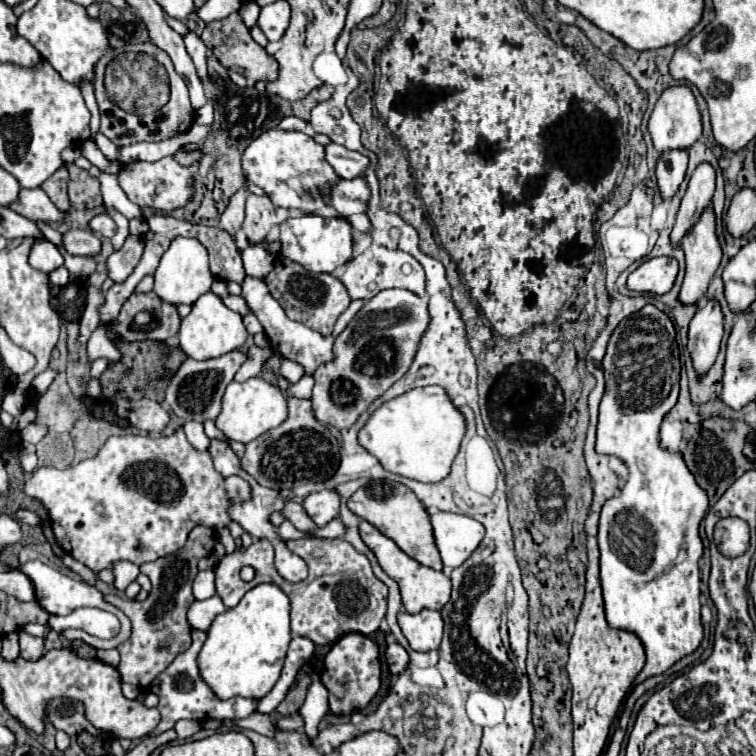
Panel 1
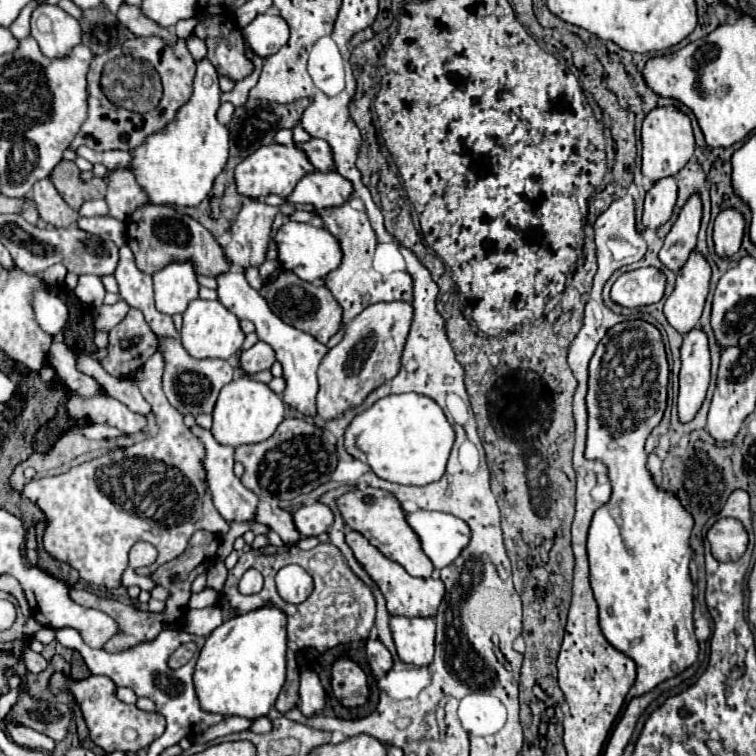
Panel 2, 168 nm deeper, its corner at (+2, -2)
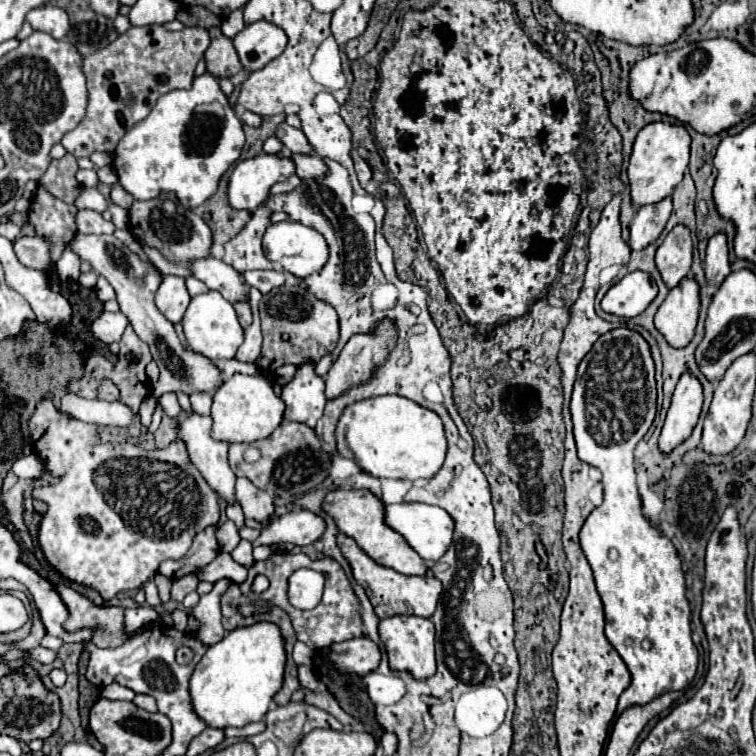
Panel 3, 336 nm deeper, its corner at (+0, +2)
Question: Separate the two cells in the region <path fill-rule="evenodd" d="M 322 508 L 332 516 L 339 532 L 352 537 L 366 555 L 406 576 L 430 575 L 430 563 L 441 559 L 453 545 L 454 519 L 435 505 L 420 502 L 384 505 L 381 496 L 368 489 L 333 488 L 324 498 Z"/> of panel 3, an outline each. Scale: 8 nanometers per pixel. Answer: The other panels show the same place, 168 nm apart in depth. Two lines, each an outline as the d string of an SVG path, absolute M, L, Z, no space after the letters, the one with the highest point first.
M333 488L329 490L324 498L322 508L332 516L339 532L352 537L358 543L358 546L362 548L362 551L379 565L392 568L406 576L430 575L430 563L422 559L408 545L408 541L386 523L385 505L381 496L377 497L368 489Z
M408 503L385 505L386 523L394 531L398 531L408 545L422 557L425 561L433 563L441 559L442 556L453 545L455 523L448 511L435 505L426 505L426 503Z

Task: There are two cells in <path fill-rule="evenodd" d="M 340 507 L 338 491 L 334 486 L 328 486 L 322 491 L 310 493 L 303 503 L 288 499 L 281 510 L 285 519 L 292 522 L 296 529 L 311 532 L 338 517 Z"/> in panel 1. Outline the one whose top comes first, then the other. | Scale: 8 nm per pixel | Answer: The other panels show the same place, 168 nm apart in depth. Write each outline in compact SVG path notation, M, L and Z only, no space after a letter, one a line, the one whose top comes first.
M334 486L310 493L303 501L305 513L318 527L324 527L331 519L339 516L341 500Z
M288 499L287 503L284 505L284 508L281 510L283 511L285 519L288 519L288 521L292 522L296 529L306 532L319 529L318 525L316 525L310 516L305 513L302 503Z

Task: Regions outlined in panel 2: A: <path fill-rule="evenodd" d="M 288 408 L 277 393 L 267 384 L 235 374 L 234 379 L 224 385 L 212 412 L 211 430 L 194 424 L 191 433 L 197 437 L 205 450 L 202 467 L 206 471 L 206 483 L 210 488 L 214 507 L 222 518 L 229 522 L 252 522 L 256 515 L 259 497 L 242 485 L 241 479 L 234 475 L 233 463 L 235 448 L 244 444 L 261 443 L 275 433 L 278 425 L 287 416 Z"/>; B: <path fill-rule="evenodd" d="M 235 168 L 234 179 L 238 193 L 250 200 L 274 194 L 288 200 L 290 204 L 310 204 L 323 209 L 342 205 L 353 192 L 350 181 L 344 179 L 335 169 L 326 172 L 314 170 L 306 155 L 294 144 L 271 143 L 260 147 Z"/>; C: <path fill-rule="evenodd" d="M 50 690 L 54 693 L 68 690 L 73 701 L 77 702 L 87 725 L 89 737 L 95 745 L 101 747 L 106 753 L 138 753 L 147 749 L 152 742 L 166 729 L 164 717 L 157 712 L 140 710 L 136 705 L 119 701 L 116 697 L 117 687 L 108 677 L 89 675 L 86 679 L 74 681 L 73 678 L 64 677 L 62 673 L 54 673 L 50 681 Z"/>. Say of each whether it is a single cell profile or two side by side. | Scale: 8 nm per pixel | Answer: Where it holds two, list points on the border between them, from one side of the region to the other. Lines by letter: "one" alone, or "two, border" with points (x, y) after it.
A: two, border (211, 430), (211, 434), (221, 444), (234, 448)
B: two, border (314, 170), (305, 174), (295, 184), (295, 187), (287, 195), (287, 199)
C: one

